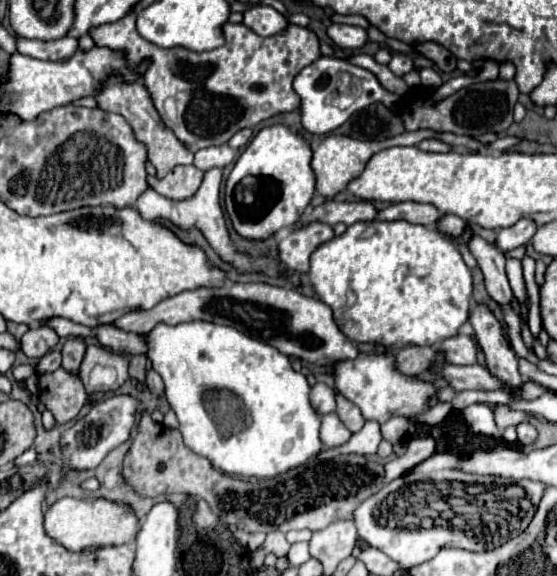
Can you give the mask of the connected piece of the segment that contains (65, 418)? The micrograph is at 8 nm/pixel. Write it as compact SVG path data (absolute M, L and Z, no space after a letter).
M57 368L55 372L39 376L39 398L53 414L55 422L65 424L85 406L87 392L77 374Z

